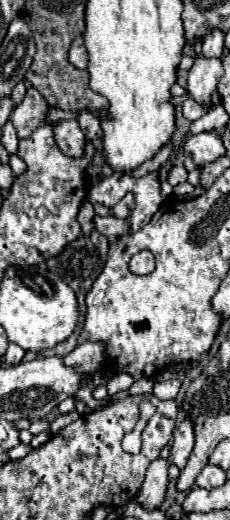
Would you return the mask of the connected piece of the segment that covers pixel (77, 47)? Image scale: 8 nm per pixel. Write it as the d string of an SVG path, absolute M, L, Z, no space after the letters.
M78 36L78 38L72 42L70 62L72 62L76 68L86 68L86 66L88 66L88 52L86 52L84 38L82 38L82 36Z

